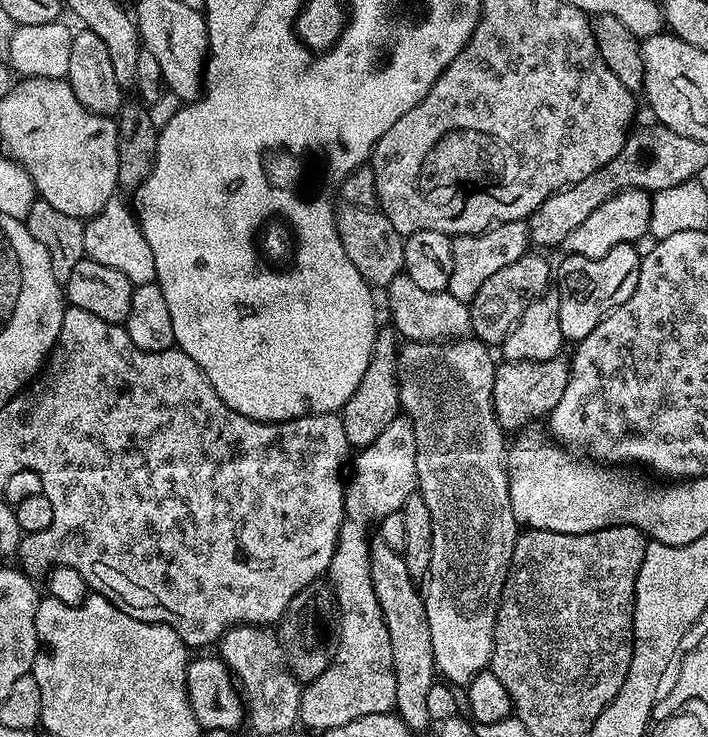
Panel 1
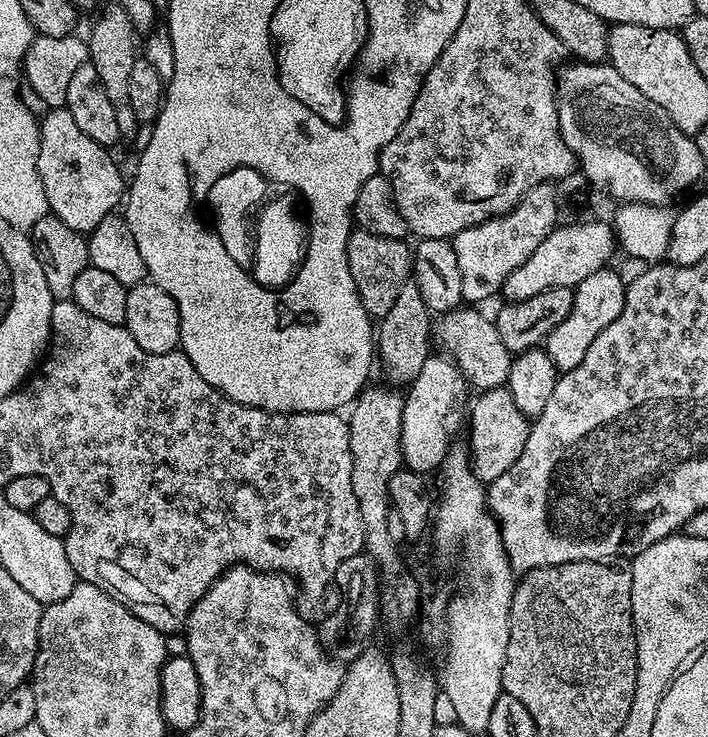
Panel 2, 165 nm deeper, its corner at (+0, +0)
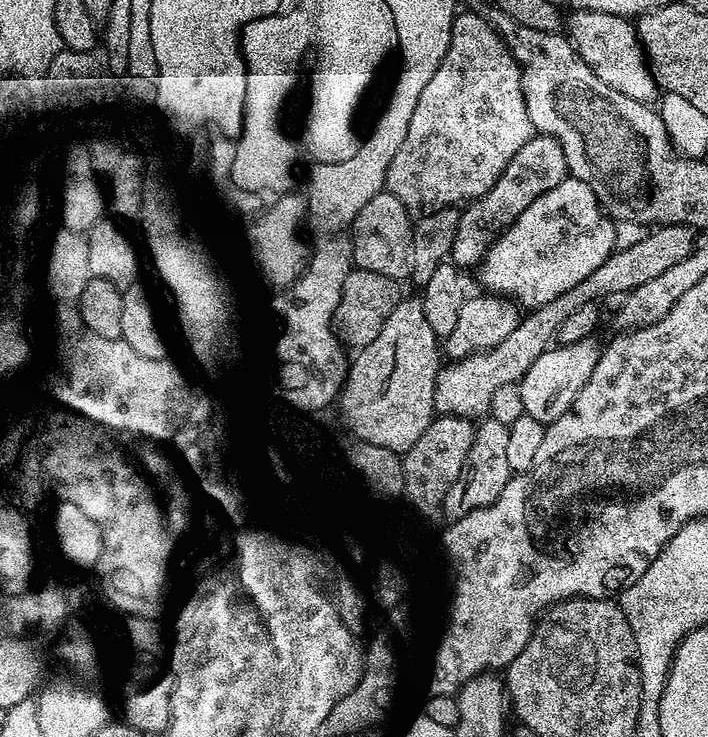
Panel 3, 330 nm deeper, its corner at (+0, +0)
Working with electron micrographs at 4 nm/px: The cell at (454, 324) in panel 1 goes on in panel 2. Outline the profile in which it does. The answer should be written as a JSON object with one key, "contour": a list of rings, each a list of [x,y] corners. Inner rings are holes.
{"contour":[[[461,306],[443,313],[433,325],[433,335],[441,348],[460,368],[464,379],[477,391],[503,387],[508,380],[512,353],[506,350],[495,323],[472,306]]]}

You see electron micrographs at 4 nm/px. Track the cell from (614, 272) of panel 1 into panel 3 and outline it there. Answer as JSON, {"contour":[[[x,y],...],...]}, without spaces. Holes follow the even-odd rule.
{"contour":[[[596,338],[551,346],[547,349],[518,383],[525,413],[547,426],[572,411],[576,399],[582,394],[582,390],[598,366],[601,351],[602,344],[599,344]]]}

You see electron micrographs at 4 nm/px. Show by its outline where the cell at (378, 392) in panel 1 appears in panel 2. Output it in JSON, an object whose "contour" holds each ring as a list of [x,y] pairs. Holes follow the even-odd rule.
{"contour":[[[414,282],[404,284],[394,306],[390,306],[390,310],[386,310],[386,314],[379,317],[378,331],[374,336],[374,348],[378,353],[378,364],[379,367],[380,364],[384,367],[384,376],[388,379],[385,381],[389,385],[407,386],[412,383],[414,378],[418,378],[418,370],[422,370],[422,362],[426,362],[426,358],[430,354],[428,340],[430,344],[430,339],[433,337],[433,325],[433,313],[429,312],[426,302],[422,302],[422,294],[418,294],[418,286]]]}

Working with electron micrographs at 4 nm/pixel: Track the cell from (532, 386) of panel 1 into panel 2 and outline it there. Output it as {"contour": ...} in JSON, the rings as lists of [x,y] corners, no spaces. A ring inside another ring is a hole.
{"contour":[[[507,387],[486,389],[476,397],[470,404],[472,433],[469,434],[468,440],[466,439],[466,444],[472,457],[472,473],[481,482],[491,482],[502,478],[502,474],[506,474],[510,466],[518,462],[526,446],[530,420],[522,414],[522,410],[518,410]]]}

